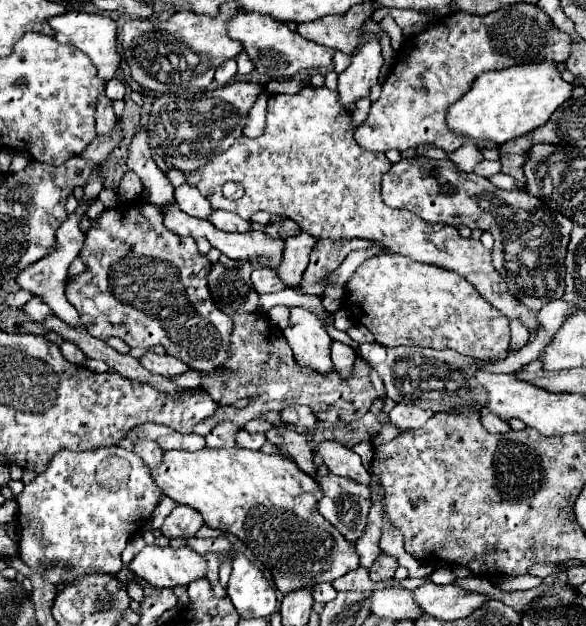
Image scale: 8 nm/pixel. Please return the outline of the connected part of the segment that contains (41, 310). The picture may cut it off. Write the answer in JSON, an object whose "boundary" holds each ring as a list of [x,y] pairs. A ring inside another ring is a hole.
{"boundary":[[[34,297],[30,303],[26,303],[24,307],[22,307],[26,313],[30,313],[30,317],[34,317],[36,321],[44,321],[46,317],[52,317],[54,313],[50,311],[50,307],[46,305],[46,303],[42,303],[42,297],[38,299],[38,297]]]}

